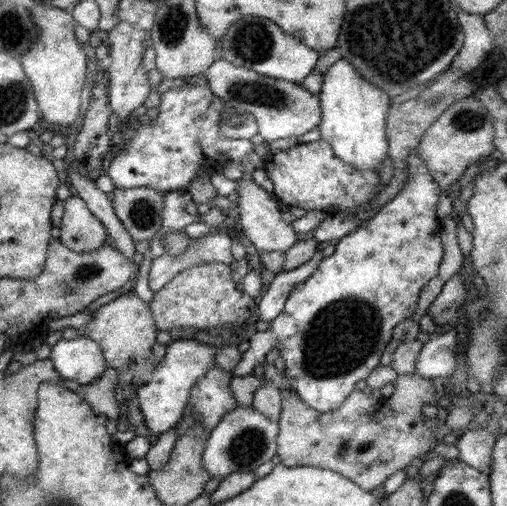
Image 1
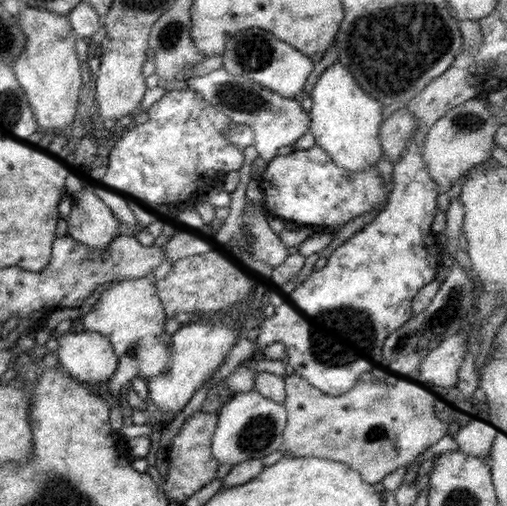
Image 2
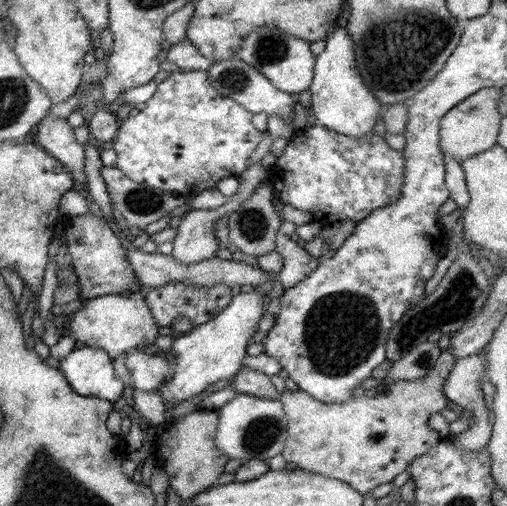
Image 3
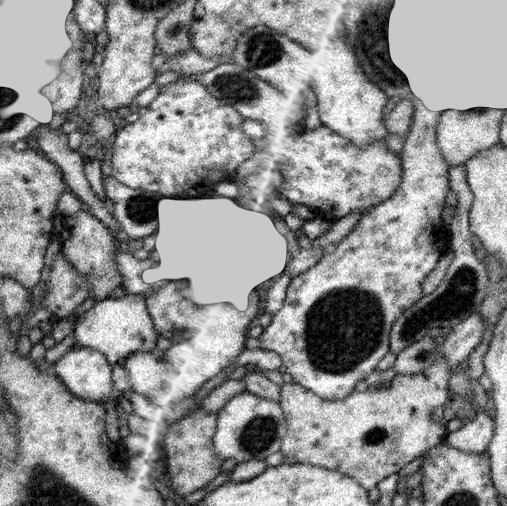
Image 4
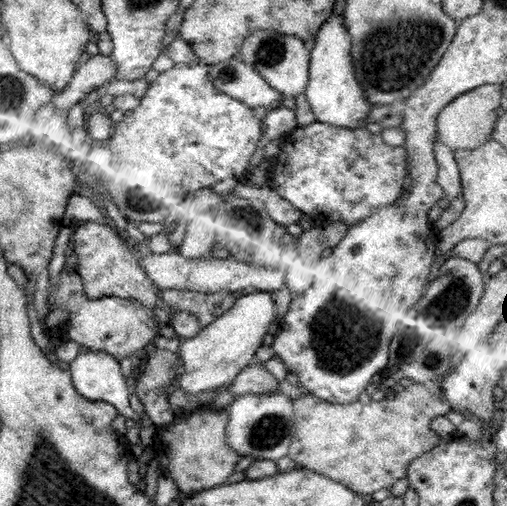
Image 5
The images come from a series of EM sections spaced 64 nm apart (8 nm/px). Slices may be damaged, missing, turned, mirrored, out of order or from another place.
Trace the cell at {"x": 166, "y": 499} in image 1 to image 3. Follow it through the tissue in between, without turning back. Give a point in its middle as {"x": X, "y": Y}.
{"x": 191, "y": 462}

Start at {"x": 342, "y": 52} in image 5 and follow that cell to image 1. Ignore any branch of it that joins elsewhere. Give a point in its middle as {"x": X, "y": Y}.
{"x": 352, "y": 112}

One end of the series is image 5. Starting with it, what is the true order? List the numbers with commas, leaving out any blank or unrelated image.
5, 3, 4, 2, 1

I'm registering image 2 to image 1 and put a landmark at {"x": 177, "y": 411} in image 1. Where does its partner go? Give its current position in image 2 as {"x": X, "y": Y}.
{"x": 181, "y": 404}

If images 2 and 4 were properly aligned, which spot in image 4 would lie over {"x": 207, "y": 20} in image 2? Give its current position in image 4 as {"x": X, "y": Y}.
{"x": 210, "y": 16}

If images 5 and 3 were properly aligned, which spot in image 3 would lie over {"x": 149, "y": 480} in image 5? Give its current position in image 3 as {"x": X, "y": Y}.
{"x": 144, "y": 478}

